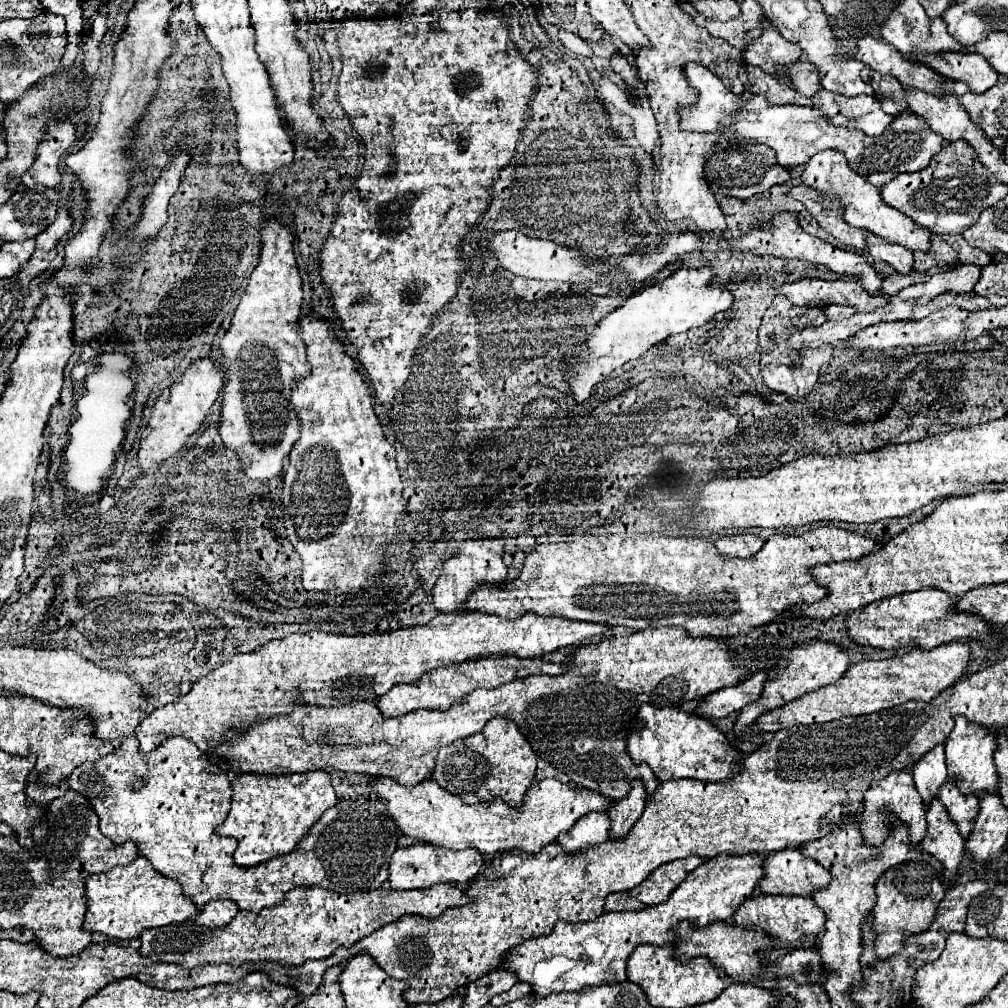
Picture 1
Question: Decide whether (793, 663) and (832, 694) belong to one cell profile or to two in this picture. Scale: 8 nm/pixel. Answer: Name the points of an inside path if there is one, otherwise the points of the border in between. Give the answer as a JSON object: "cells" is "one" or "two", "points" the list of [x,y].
{"cells":"two","points":[[784,707],[787,703],[791,703],[791,701],[803,697],[803,695],[835,683],[835,681],[843,677],[848,666],[850,666]]}

